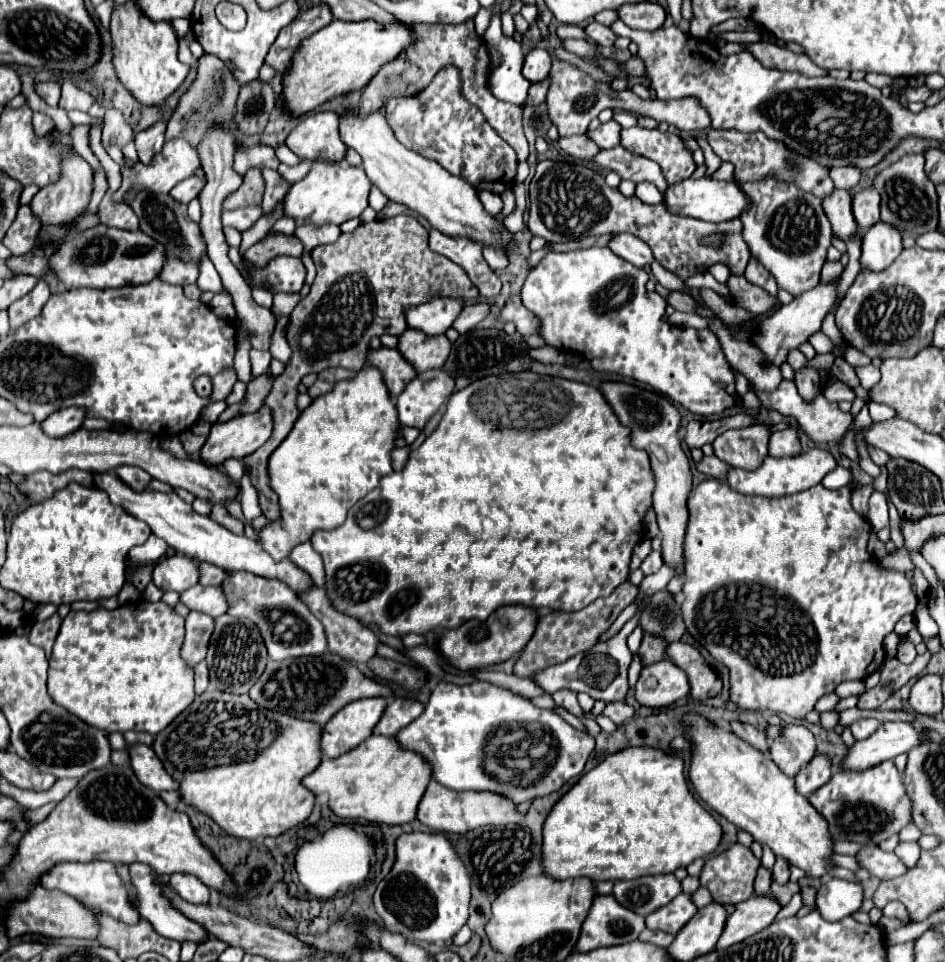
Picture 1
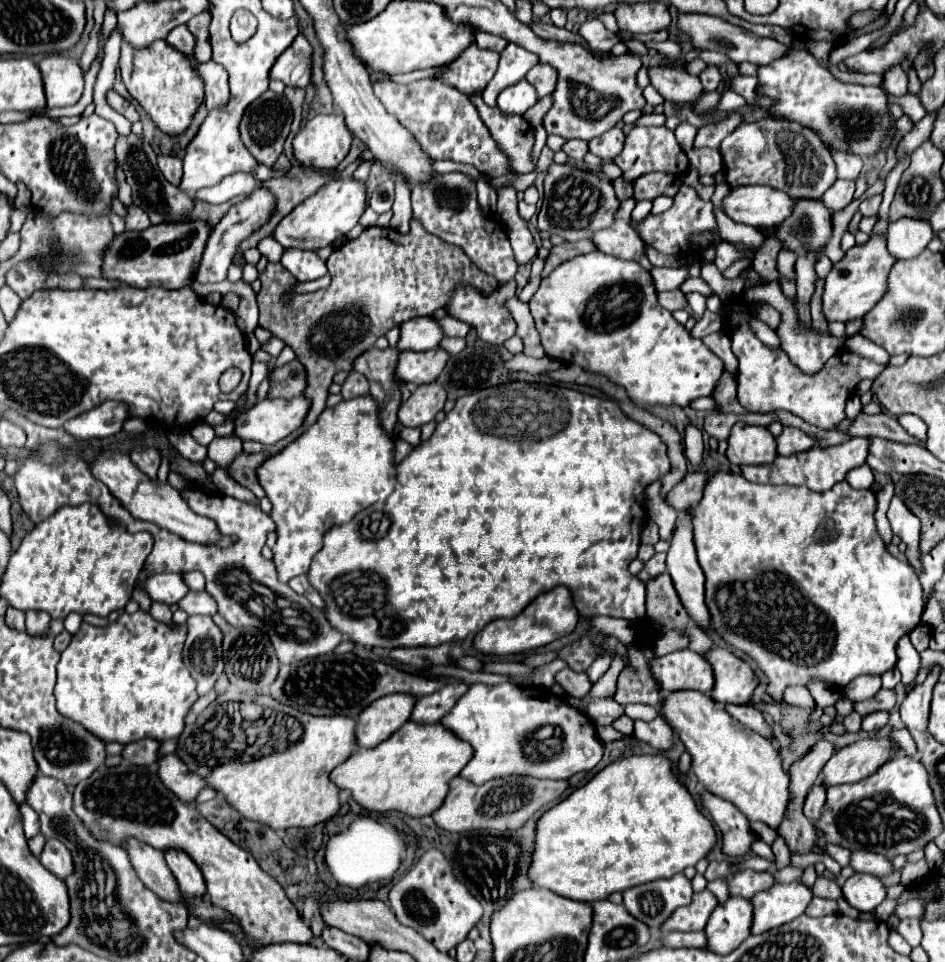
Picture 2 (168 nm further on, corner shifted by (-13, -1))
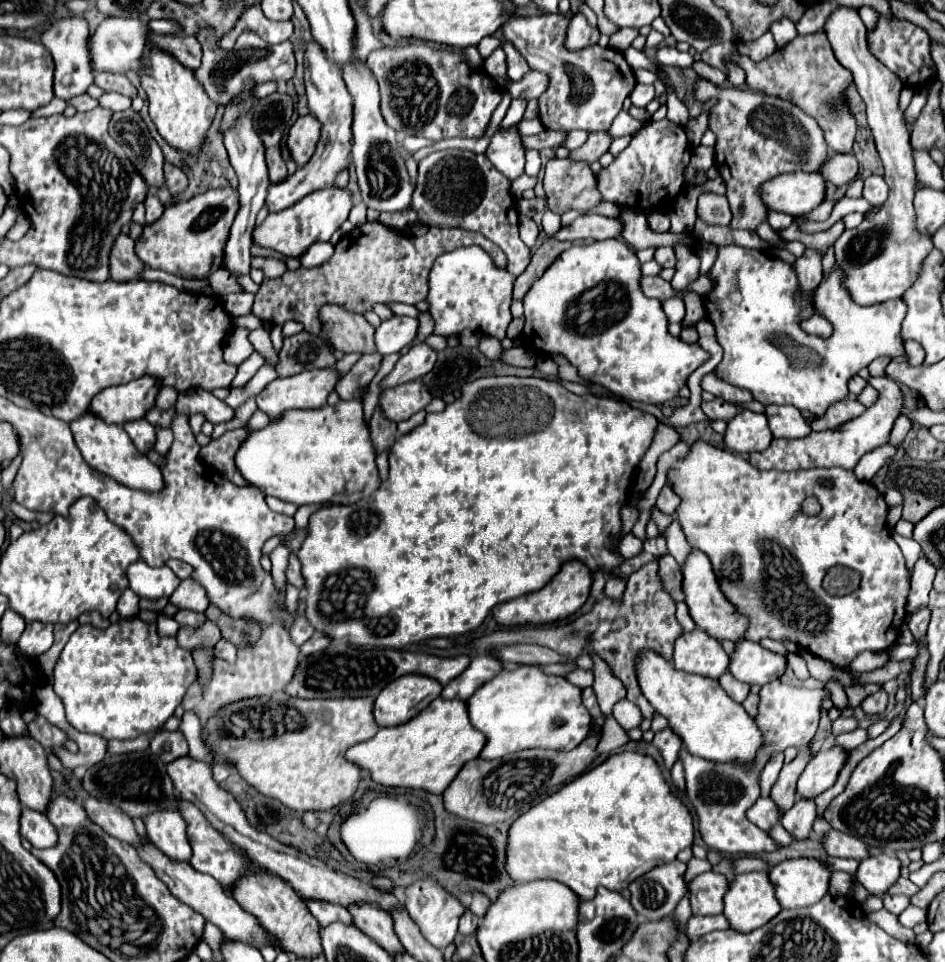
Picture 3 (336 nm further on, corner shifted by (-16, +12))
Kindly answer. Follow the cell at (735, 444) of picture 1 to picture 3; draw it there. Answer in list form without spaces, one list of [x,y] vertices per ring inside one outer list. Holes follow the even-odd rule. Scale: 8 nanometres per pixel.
[[[742,411],[740,415],[732,417],[728,421],[724,443],[734,453],[752,453],[752,451],[764,451],[772,441],[772,433],[768,427],[768,421],[762,413]]]

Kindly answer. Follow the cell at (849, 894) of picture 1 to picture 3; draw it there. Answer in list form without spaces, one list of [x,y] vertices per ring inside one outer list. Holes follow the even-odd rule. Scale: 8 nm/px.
[[[882,853],[864,859],[856,871],[856,877],[872,895],[882,895],[898,881],[900,869],[902,863],[896,855]]]

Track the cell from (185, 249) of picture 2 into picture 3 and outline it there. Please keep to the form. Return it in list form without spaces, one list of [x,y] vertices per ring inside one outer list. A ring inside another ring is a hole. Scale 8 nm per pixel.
[[[230,187],[210,189],[190,201],[174,203],[166,207],[156,223],[144,227],[142,237],[136,241],[136,255],[152,269],[162,269],[184,279],[208,279],[222,267],[224,245],[238,209],[238,191]]]

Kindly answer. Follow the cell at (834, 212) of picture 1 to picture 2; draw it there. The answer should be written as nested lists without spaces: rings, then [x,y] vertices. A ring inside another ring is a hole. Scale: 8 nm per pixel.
[[[837,180],[833,184],[833,188],[829,188],[829,192],[825,192],[823,204],[835,214],[835,212],[841,212],[843,208],[847,208],[851,204],[853,194],[855,194],[855,182]]]

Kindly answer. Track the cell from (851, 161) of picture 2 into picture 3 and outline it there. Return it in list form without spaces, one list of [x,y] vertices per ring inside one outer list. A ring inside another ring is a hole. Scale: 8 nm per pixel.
[[[824,31],[804,35],[804,37],[798,35],[784,49],[776,49],[770,57],[758,63],[740,53],[730,53],[724,59],[736,61],[746,71],[746,85],[750,89],[786,99],[796,107],[800,107],[806,115],[814,117],[820,129],[824,129],[826,145],[832,151],[852,153],[856,119],[850,113],[850,107],[846,103],[846,89],[852,85],[852,73],[838,63]]]

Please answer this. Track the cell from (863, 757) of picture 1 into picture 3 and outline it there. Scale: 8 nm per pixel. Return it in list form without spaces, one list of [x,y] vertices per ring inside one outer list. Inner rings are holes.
[[[834,745],[832,749],[820,751],[800,775],[798,785],[796,785],[796,795],[800,799],[816,799],[820,793],[830,789],[846,757],[848,757],[848,751],[838,745]]]

